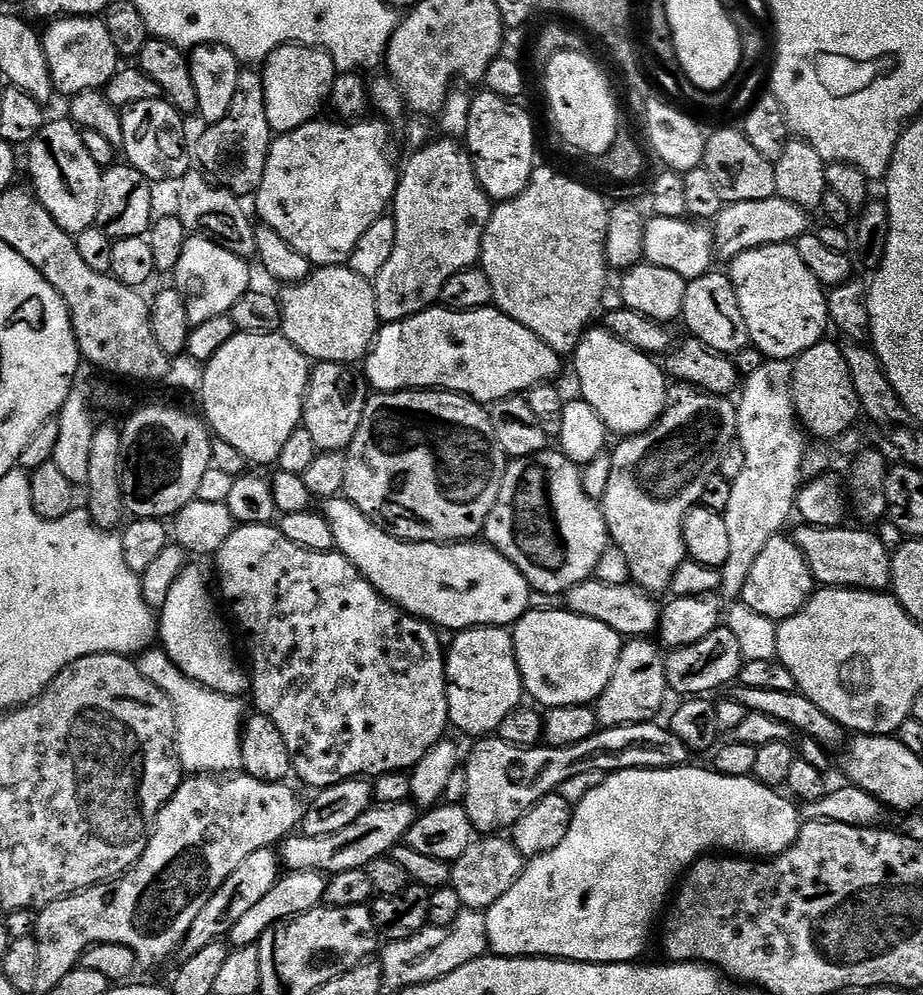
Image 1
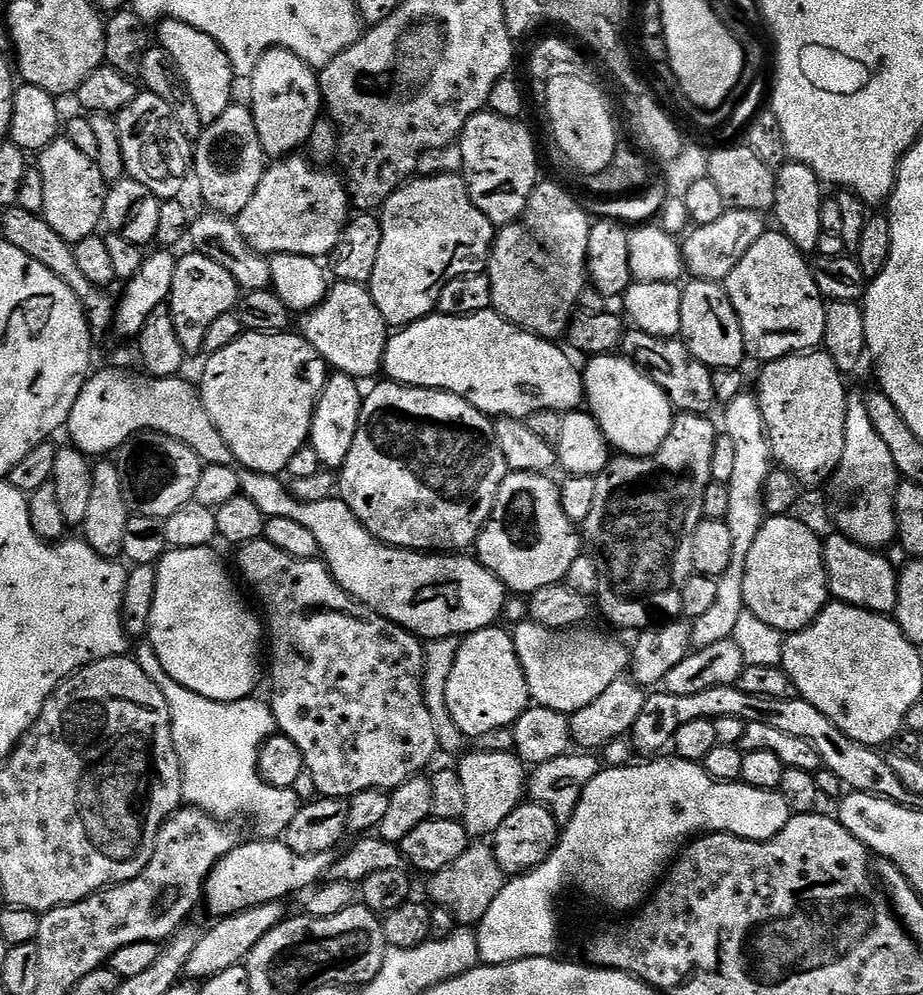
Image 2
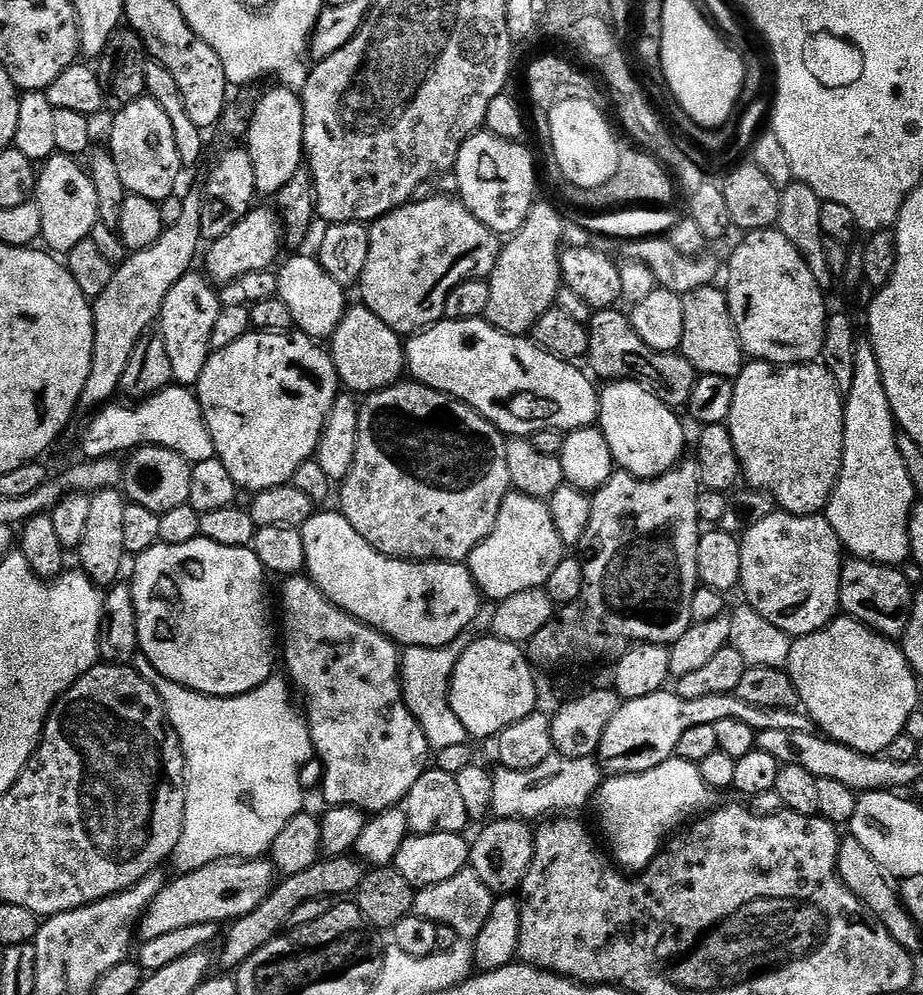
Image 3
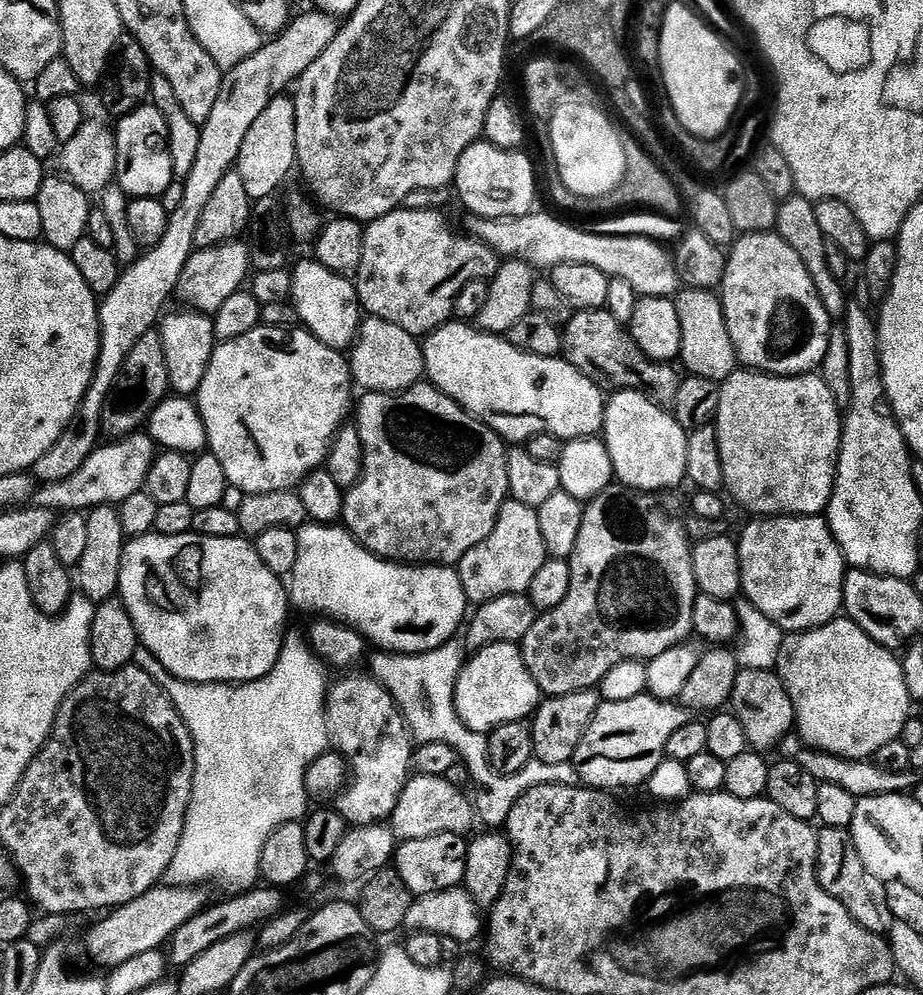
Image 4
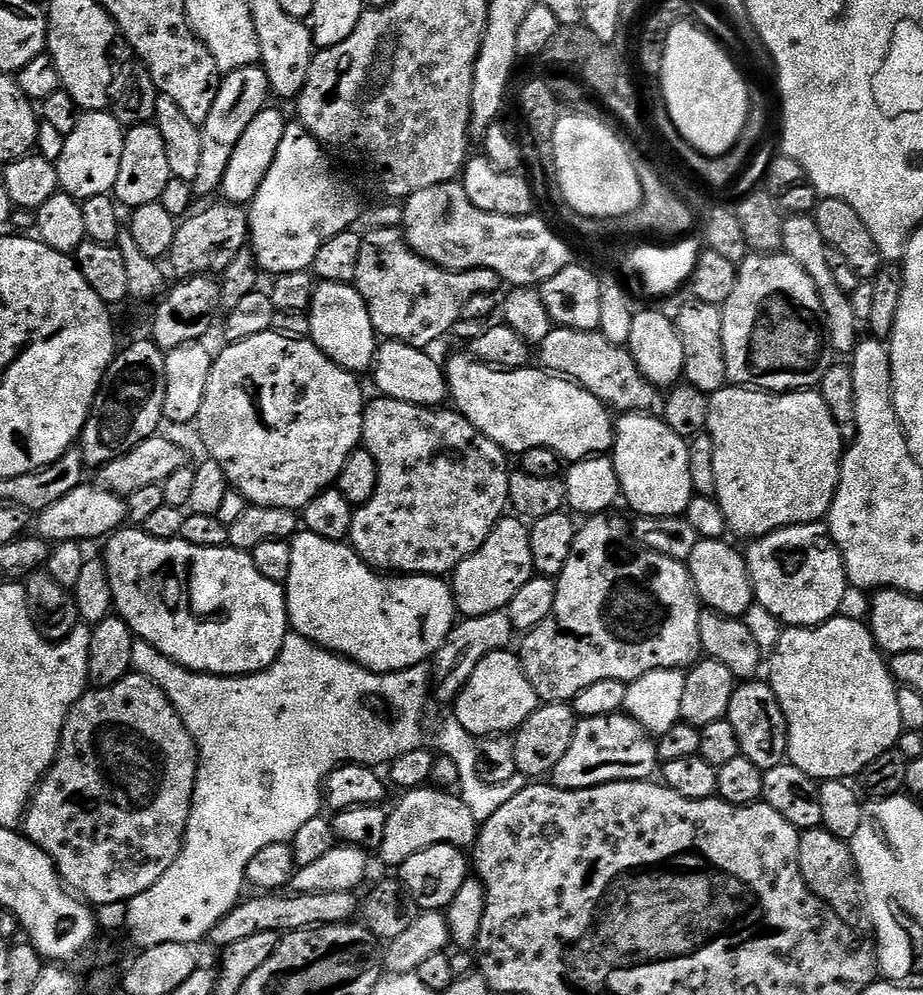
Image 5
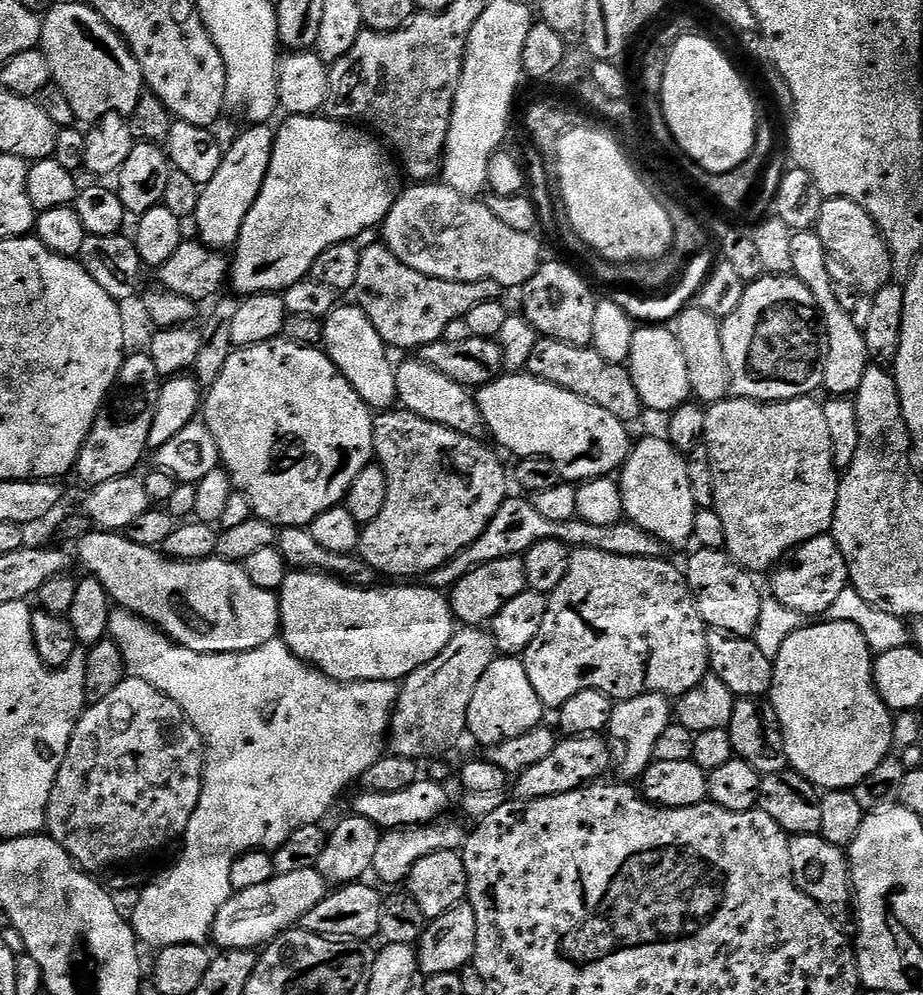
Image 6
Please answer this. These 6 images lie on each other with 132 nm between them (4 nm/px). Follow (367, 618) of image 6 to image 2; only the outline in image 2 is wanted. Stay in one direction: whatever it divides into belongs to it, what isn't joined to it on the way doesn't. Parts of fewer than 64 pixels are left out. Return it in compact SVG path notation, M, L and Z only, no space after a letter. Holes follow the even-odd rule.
M247 470L239 475L240 495L250 498L258 510L278 518L294 518L294 522L314 534L320 556L342 590L415 636L428 640L463 638L470 632L493 627L503 614L503 582L471 555L425 554L392 548L369 534L342 499L298 502L280 476Z

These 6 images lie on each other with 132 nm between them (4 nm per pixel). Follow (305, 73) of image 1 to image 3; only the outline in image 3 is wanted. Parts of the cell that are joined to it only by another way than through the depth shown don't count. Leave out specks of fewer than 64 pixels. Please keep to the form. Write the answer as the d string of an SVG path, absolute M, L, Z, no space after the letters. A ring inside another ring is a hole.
M272 88L257 102L256 109L250 112L246 147L254 162L254 180L257 193L261 197L275 198L282 190L282 186L286 186L286 182L290 182L290 178L294 178L296 171L305 163L304 102L299 91L291 92L288 88Z

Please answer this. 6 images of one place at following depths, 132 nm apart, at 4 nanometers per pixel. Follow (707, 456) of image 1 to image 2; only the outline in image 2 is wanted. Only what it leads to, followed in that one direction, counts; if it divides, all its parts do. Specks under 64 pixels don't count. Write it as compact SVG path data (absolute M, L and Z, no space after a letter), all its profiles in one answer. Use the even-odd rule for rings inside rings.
M689 412L677 415L672 421L672 429L662 442L662 446L652 456L626 456L616 454L609 459L608 465L596 477L596 489L594 490L594 506L590 509L590 518L582 526L582 540L587 551L596 560L600 581L596 591L595 603L600 603L600 612L616 628L636 628L635 630L647 630L653 626L659 626L665 622L672 622L682 613L682 586L693 576L694 569L694 530L698 530L700 521L704 519L702 510L702 494L706 494L706 486L713 483L710 474L710 461L714 455L714 442L718 435L718 428L711 424L708 416L695 416Z

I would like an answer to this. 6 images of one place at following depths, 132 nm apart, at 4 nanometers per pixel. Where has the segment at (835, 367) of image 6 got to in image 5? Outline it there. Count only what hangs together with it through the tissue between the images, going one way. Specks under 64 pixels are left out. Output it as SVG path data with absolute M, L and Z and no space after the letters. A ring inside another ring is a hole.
M792 214L785 219L782 226L783 255L794 258L794 262L798 262L798 266L802 266L802 270L806 270L806 274L810 274L810 282L814 282L814 286L822 298L824 326L828 330L828 342L833 353L850 354L857 346L858 337L861 335L861 333L859 334L860 329L862 332L862 324L854 316L849 293L844 292L842 286L838 286L834 273L831 272L830 266L826 262L828 248L828 243L822 238L822 230L818 230L815 215Z

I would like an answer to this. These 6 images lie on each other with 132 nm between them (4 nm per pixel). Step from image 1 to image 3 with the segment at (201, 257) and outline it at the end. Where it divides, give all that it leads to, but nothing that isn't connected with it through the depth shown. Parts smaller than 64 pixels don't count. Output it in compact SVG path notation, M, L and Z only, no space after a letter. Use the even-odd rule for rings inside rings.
M199 271L188 272L166 294L162 310L158 317L158 334L166 342L166 351L170 353L170 366L174 370L173 381L180 386L195 386L206 370L206 362L213 354L210 334L214 334L214 325L222 307L222 299L215 292L213 281Z

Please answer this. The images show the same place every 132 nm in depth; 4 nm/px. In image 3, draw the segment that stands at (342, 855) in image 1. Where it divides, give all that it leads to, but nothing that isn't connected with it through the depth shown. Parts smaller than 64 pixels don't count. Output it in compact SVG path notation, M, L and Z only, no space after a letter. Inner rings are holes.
M268 858L215 860L213 864L207 864L193 872L185 872L175 878L177 880L169 881L158 894L158 898L154 898L150 907L144 911L144 917L138 925L141 941L159 938L162 934L182 930L186 926L227 925L258 910L258 906L262 906L264 899L278 883L276 867Z

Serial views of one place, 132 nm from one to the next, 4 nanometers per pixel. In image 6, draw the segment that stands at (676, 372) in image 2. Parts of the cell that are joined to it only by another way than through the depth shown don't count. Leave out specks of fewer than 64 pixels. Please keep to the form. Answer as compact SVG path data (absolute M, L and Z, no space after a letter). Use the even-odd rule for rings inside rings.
M541 338L538 346L530 353L527 375L537 376L542 382L550 382L562 390L570 390L570 394L578 394L598 406L602 410L610 410L614 418L625 422L636 420L640 412L645 411L642 398L638 398L638 390L634 387L634 378L630 378L624 364L615 364L602 358L595 348L574 346L561 340Z

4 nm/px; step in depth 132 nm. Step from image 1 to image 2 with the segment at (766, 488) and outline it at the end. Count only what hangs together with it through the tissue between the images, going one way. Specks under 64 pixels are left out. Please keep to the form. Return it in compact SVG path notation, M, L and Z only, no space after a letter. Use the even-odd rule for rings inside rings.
M742 394L734 398L734 402L727 404L723 412L722 432L733 440L735 451L734 475L728 483L730 514L727 518L733 555L730 558L730 566L726 566L726 570L718 578L718 598L713 608L707 614L702 614L702 618L691 621L692 648L696 650L714 646L714 642L730 640L734 634L734 625L746 610L742 594L742 581L746 578L746 554L750 554L751 548L754 547L754 538L758 538L758 530L765 522L764 487L768 475L774 471L768 431L755 395Z

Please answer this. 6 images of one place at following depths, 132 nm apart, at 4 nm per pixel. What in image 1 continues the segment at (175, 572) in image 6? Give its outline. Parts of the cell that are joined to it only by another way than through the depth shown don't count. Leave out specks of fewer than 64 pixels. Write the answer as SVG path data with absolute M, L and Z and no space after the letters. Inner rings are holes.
M195 566L182 569L174 586L170 586L166 602L158 609L158 640L183 676L188 676L211 692L240 698L249 691L249 673L240 669L236 652L232 649L232 636L223 618L216 613L208 584Z

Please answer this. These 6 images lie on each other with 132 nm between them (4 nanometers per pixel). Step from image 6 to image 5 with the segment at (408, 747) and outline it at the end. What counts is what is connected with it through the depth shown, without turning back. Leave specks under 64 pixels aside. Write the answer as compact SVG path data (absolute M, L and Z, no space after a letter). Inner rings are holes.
M507 611L495 612L494 614L482 614L482 618L464 618L453 627L450 639L436 651L434 657L434 665L436 669L431 669L430 676L434 681L434 696L440 700L448 700L448 702L455 701L456 697L460 695L460 691L466 686L466 682L470 682L470 674L474 674L478 662L482 662L482 658L486 658L486 654L491 652L502 652L509 647L508 644L514 637L514 629Z

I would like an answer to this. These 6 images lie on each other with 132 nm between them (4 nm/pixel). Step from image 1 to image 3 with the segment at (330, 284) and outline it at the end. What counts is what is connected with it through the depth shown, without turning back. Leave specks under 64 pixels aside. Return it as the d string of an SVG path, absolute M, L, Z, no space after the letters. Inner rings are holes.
M349 307L338 330L330 337L330 355L340 383L349 393L381 392L401 379L406 372L406 344L400 333L390 330L382 318L366 307Z

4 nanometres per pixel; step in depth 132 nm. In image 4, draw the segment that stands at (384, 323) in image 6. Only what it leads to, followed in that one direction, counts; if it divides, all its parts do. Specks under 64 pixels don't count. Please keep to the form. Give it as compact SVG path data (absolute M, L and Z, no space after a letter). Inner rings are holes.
M399 210L371 221L364 229L362 242L362 266L354 278L361 309L373 320L385 320L394 326L402 326L406 334L426 338L453 319L454 302L462 290L475 280L492 281L500 269L501 257L484 244L455 236L452 228L443 220L439 211Z

